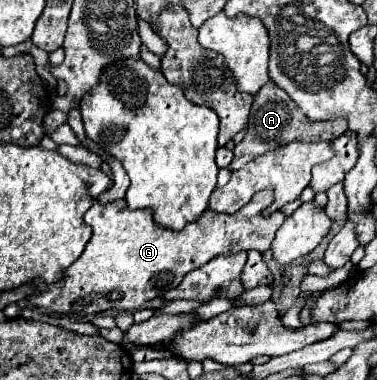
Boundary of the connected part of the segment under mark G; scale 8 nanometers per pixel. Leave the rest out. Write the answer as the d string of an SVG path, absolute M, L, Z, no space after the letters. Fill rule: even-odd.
M261 190L237 213L217 213L203 211L197 221L185 225L181 231L169 231L155 223L151 211L147 209L129 209L127 203L113 201L109 205L93 203L85 213L83 221L93 229L93 239L87 243L83 255L65 271L65 277L55 283L55 287L41 287L37 295L31 295L29 301L43 311L65 315L73 321L91 321L93 315L99 315L107 309L133 309L161 297L167 289L177 287L183 277L211 261L221 253L239 253L255 249L265 253L271 247L275 231L285 221L283 211L275 211L269 217L263 215L273 201L273 190Z

